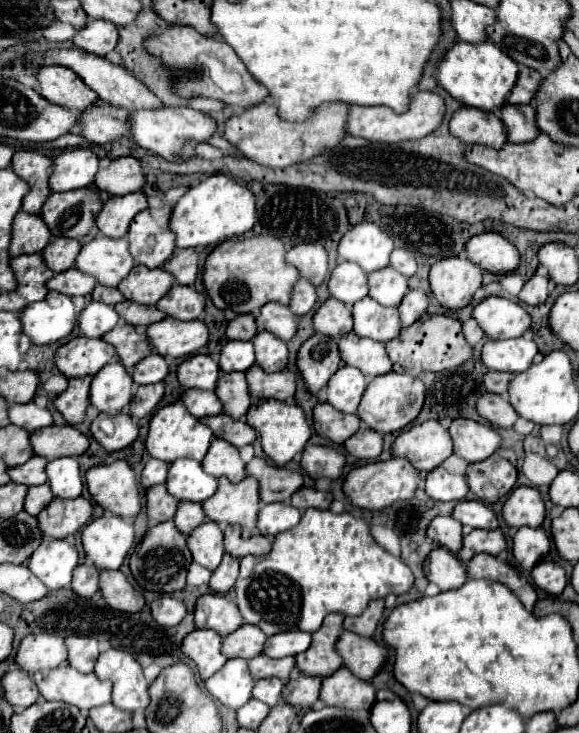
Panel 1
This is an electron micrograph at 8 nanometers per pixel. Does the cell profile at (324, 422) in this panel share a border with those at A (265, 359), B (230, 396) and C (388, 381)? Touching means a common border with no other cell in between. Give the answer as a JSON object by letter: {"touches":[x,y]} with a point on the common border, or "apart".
{"A":"apart","B":"apart","C":{"touches":[359,417]}}

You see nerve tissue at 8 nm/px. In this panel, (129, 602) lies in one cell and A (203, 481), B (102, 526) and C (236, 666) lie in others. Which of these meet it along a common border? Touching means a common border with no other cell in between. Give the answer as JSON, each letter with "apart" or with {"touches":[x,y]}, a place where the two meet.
{"A":"apart","B":{"touches":[110,568]},"C":"apart"}

